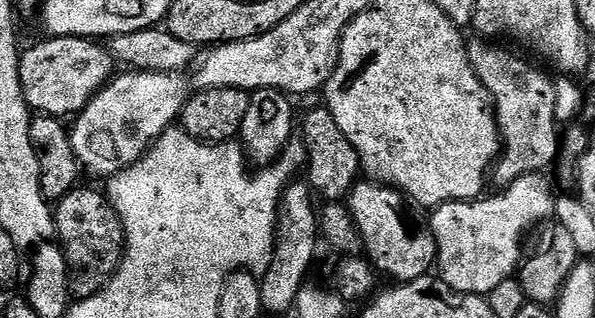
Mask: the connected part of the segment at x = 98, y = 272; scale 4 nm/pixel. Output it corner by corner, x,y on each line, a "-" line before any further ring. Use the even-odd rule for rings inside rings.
77,186
54,209
58,243
67,260
67,287
75,298
95,296
115,275
125,255
123,222
102,191

